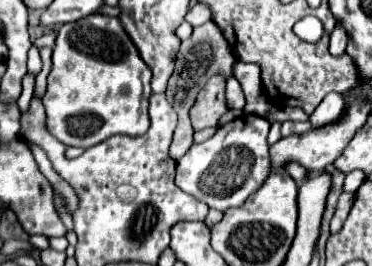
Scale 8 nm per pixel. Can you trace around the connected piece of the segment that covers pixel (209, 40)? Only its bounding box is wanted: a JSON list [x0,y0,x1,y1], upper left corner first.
[166,22,246,160]

